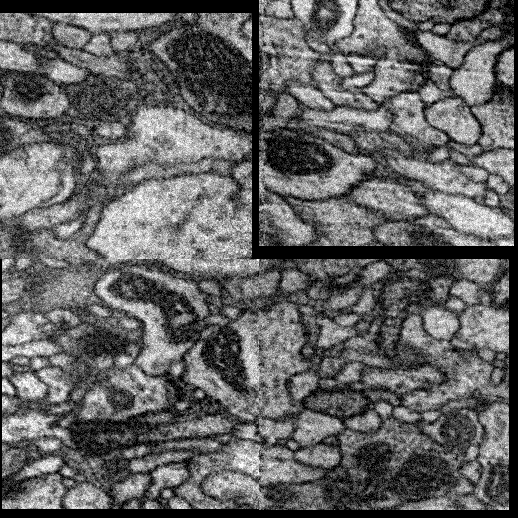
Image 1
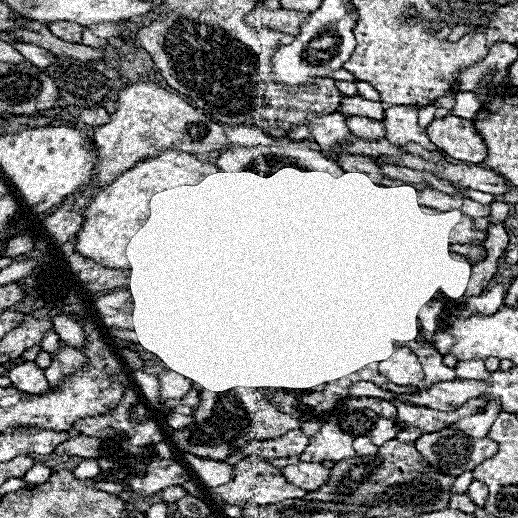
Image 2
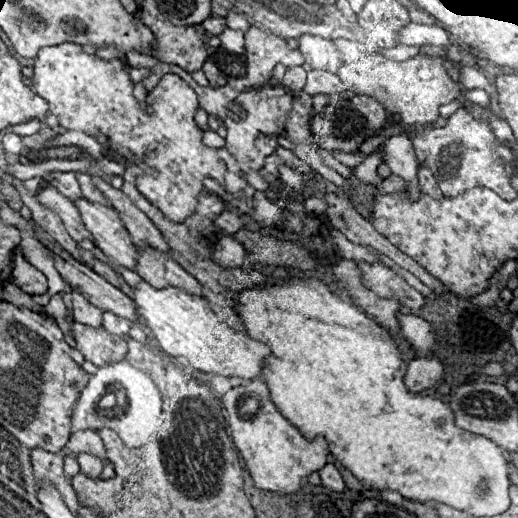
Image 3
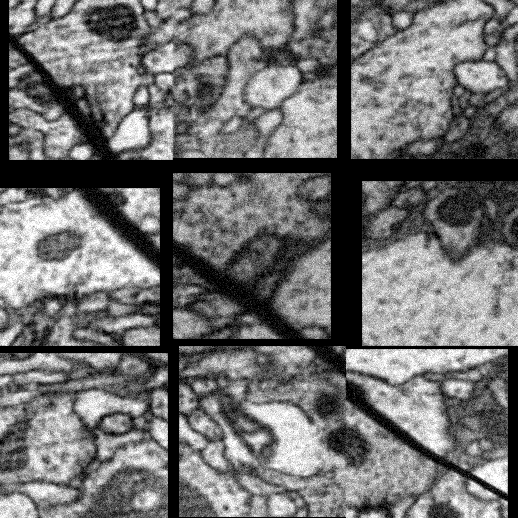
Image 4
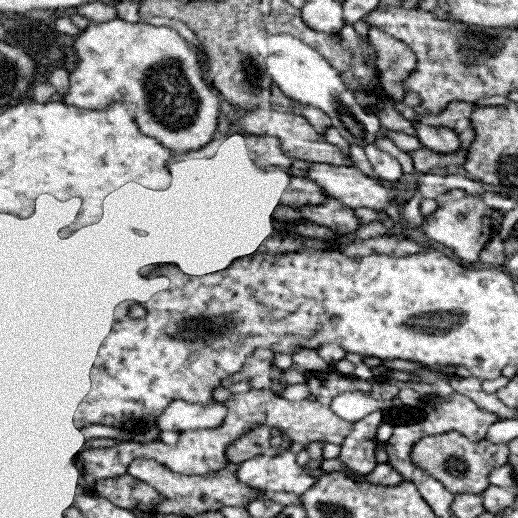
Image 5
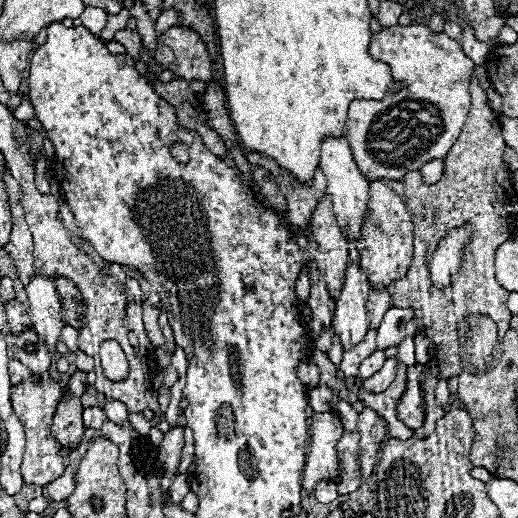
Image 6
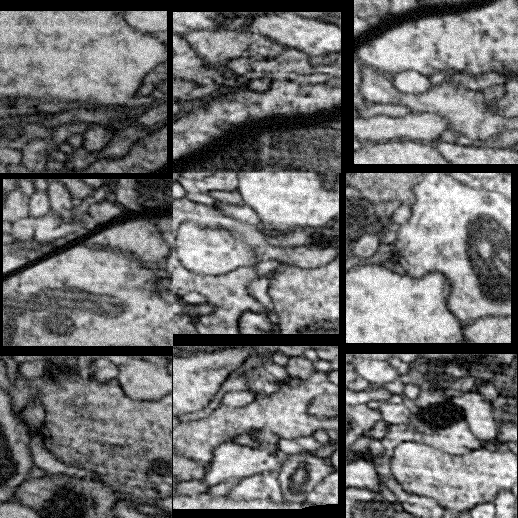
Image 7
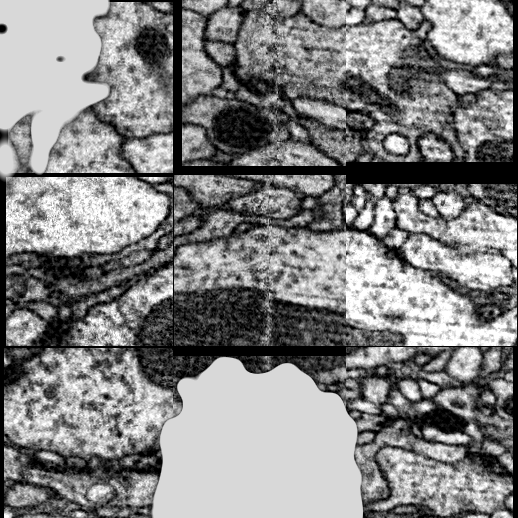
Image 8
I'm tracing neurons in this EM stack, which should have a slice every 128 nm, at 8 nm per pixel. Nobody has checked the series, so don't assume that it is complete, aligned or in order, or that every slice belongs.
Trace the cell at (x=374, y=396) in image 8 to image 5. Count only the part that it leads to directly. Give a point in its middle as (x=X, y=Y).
(x=332, y=355)

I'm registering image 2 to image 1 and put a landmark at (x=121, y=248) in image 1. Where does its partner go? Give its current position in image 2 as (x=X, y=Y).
(x=117, y=243)

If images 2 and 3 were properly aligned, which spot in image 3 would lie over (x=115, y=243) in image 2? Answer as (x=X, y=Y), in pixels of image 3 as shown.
(x=365, y=343)

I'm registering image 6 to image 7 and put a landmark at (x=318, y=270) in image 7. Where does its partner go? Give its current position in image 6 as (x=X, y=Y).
(x=473, y=460)

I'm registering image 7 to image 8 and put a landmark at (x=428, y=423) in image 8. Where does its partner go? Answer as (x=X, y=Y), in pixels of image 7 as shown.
(x=439, y=418)

